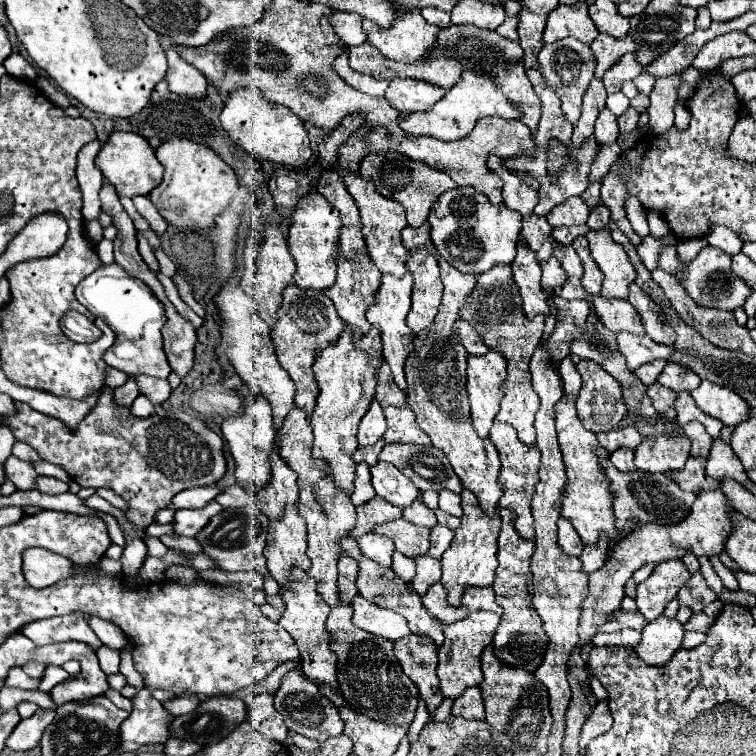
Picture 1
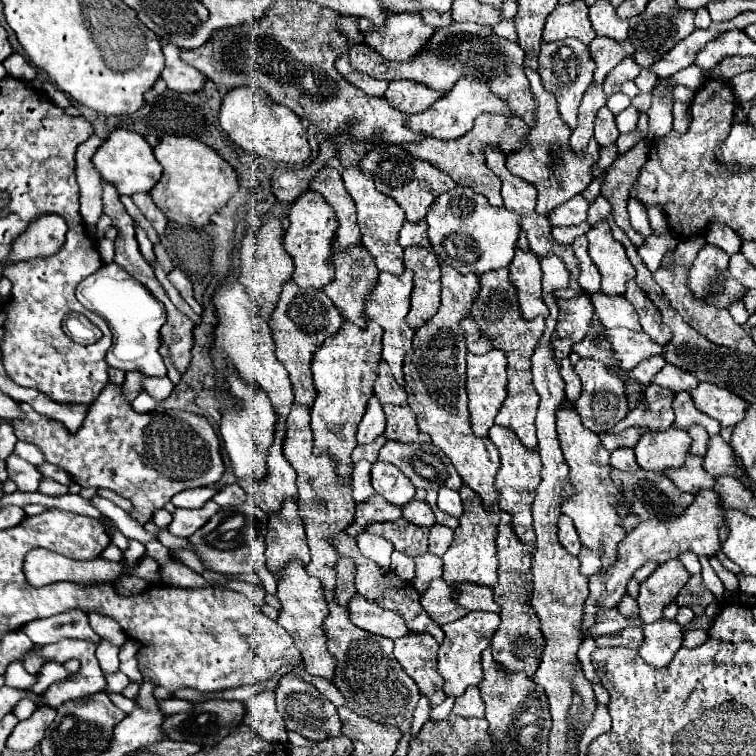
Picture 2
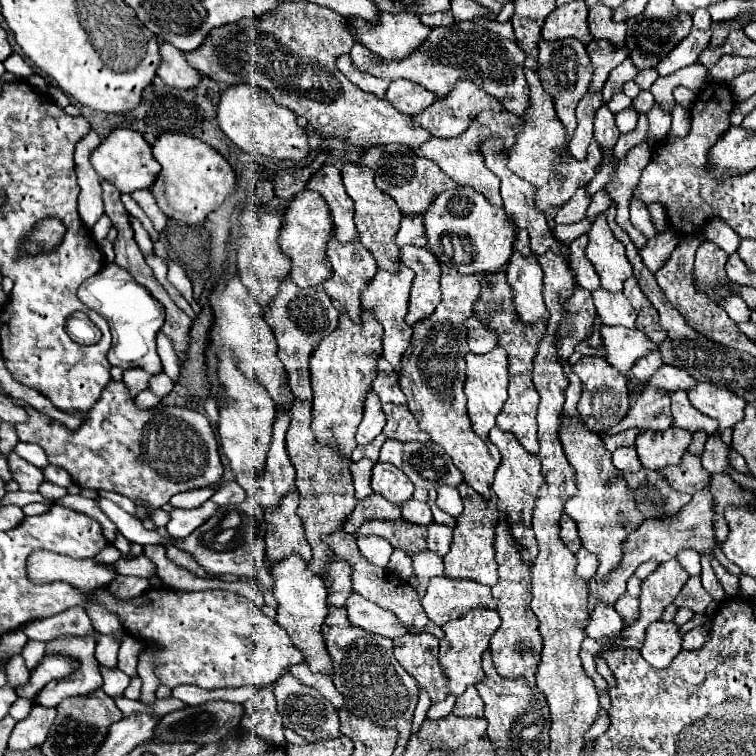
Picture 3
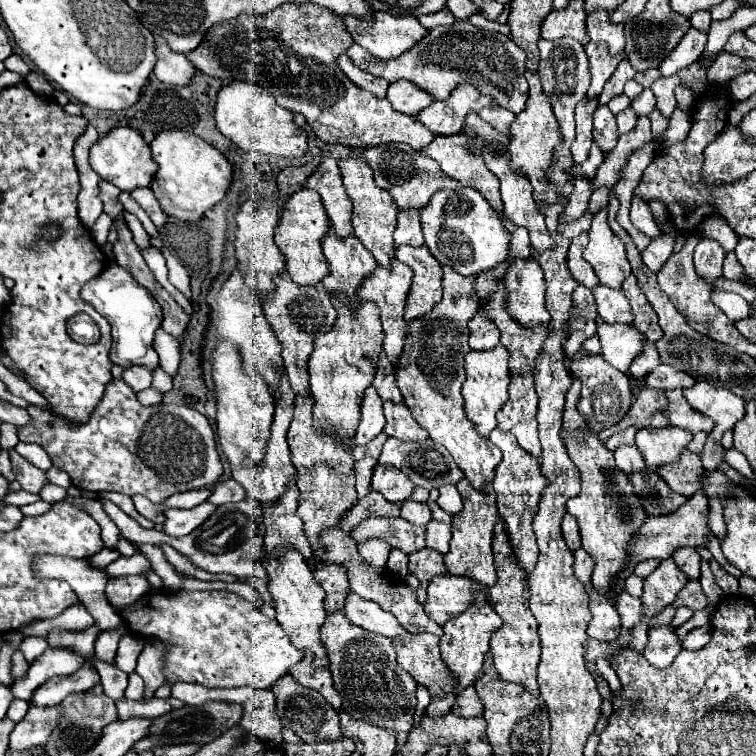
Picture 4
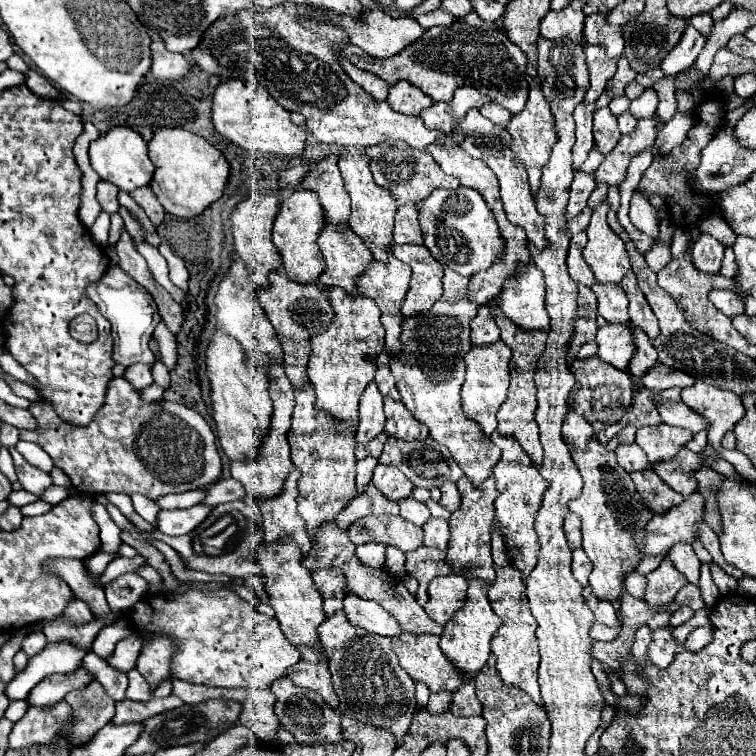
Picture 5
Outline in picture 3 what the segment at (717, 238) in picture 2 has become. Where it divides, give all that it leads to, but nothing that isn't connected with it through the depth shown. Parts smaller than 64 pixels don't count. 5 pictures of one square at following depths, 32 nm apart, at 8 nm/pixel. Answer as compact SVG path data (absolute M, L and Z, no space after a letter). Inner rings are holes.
M710 220L702 228L704 237L710 242L714 242L716 246L720 246L726 254L734 254L738 250L740 244L740 236L726 224L720 220Z

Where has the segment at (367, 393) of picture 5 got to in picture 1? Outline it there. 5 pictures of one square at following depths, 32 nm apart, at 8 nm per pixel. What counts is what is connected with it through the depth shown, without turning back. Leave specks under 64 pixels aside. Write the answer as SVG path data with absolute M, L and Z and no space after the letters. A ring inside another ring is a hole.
M374 400L370 410L366 412L366 416L360 422L358 442L360 442L360 446L376 444L384 436L384 432L386 432L386 418L384 418L384 412L382 412L380 404Z

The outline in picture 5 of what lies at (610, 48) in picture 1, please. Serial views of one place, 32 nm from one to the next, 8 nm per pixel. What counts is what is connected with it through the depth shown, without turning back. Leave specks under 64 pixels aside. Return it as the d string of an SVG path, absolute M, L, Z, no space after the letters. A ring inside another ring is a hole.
M588 44L584 52L588 58L588 68L590 68L590 88L586 92L584 102L590 104L598 100L598 96L604 92L606 82L614 76L618 58L608 58L604 52L604 46L600 44Z

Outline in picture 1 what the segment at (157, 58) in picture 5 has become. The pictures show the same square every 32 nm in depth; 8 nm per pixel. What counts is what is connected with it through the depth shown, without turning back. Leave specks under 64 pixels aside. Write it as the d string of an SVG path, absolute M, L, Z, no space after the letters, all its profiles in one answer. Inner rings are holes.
M168 48L166 56L168 56L166 82L170 92L178 96L186 96L186 98L204 98L208 88L206 78L186 60L182 60L174 48Z

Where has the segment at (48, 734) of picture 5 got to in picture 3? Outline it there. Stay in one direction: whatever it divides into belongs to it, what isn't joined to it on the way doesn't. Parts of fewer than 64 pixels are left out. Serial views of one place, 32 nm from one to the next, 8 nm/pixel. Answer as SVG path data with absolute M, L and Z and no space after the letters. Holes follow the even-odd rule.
M34 706L30 716L22 722L16 724L16 728L10 734L8 748L12 750L30 750L34 746L40 746L46 736L48 728L56 718L56 708L46 708L46 706Z

